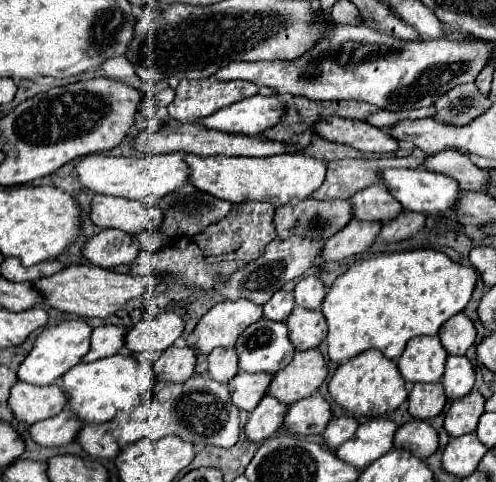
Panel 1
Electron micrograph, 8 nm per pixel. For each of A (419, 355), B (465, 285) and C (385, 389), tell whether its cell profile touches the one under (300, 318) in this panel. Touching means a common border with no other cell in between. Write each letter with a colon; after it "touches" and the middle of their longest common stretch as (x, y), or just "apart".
A: apart
B: touches (326, 323)
C: apart

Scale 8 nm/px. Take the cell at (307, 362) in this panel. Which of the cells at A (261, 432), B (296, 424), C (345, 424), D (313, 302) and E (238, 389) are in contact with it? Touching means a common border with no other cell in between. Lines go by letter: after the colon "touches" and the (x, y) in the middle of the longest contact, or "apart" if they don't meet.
A: touches (277, 398)
B: touches (302, 398)
C: apart
D: apart
E: touches (269, 384)

